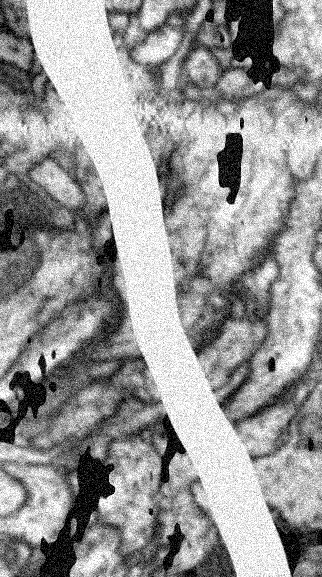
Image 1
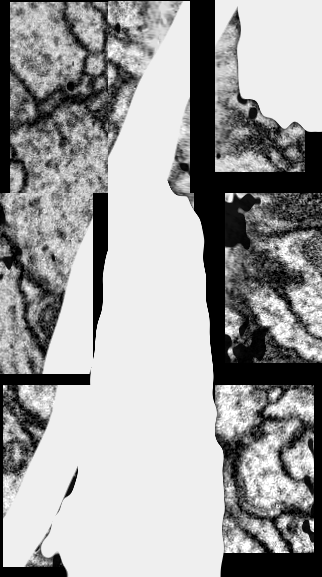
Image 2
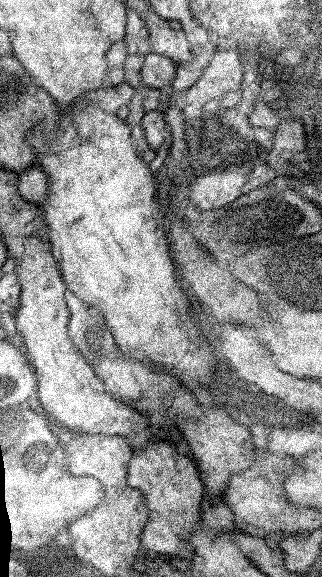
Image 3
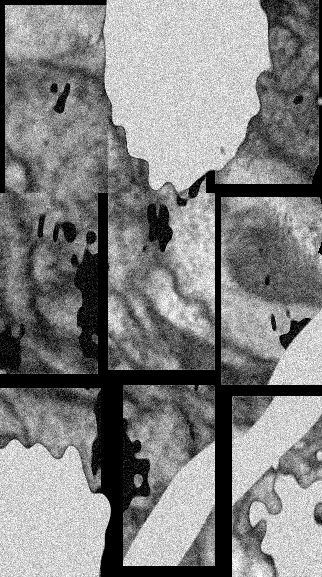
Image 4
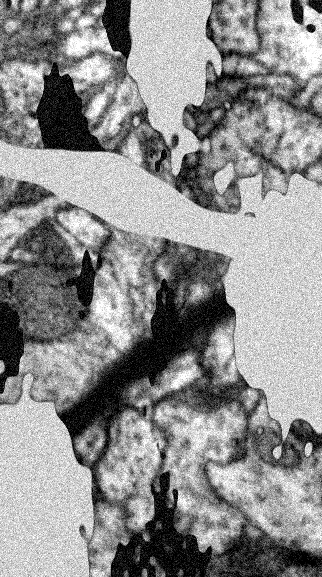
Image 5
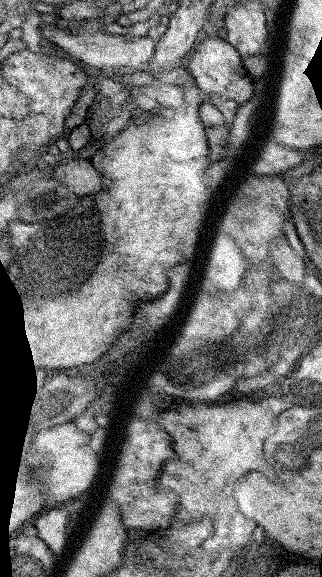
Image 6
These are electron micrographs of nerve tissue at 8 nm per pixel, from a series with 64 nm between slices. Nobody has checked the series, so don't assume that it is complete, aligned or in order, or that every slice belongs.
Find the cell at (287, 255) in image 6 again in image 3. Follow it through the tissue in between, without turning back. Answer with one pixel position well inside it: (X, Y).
(7, 289)

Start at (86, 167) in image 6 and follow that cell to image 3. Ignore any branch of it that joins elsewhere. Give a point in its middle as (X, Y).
(211, 192)

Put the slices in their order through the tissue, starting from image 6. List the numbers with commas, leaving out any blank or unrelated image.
6, 4, 5, 1, 2, 3

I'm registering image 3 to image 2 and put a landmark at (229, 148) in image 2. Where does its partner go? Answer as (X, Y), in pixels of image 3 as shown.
(216, 165)

